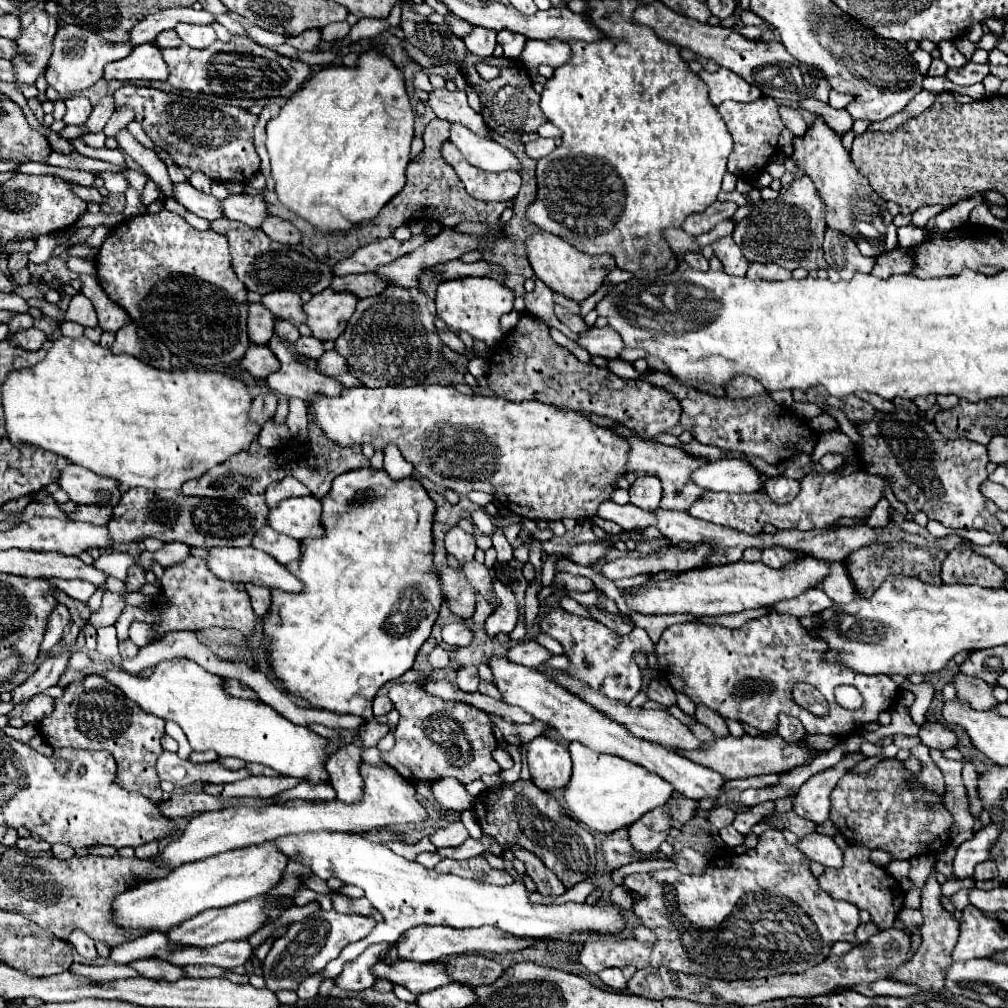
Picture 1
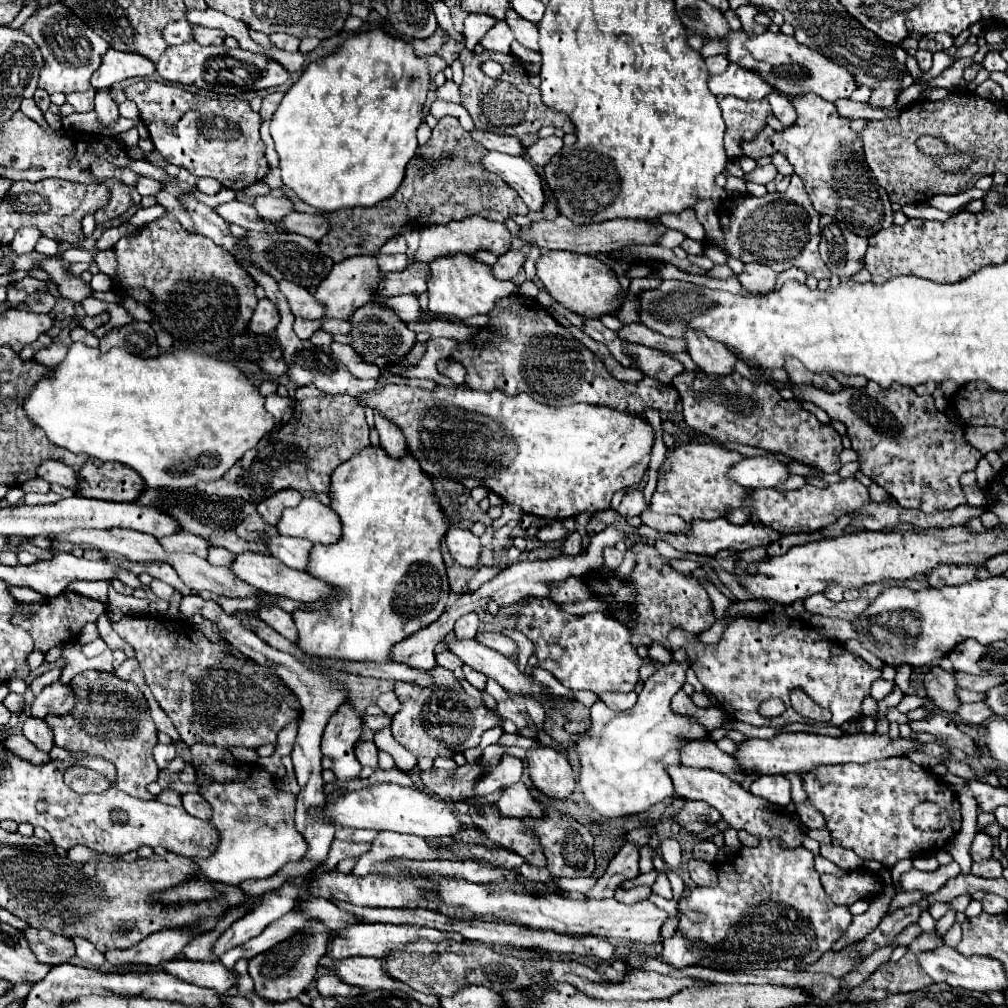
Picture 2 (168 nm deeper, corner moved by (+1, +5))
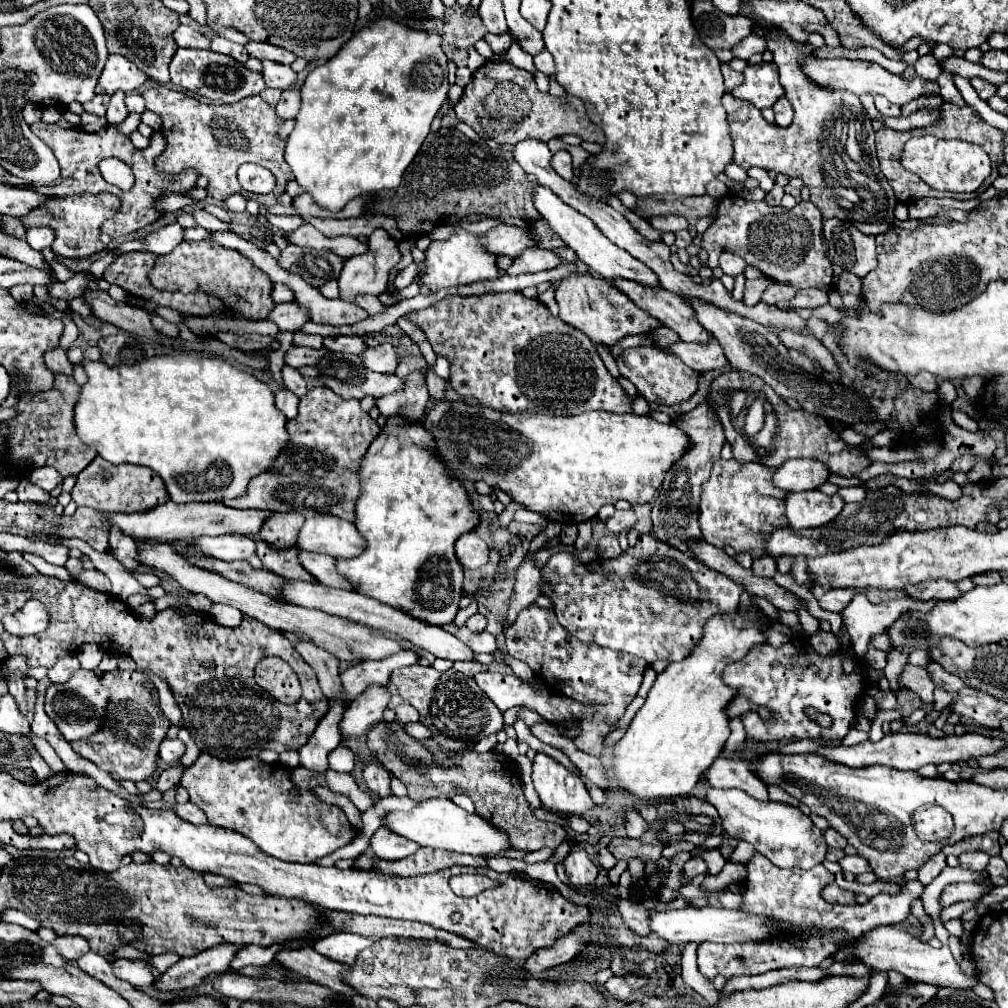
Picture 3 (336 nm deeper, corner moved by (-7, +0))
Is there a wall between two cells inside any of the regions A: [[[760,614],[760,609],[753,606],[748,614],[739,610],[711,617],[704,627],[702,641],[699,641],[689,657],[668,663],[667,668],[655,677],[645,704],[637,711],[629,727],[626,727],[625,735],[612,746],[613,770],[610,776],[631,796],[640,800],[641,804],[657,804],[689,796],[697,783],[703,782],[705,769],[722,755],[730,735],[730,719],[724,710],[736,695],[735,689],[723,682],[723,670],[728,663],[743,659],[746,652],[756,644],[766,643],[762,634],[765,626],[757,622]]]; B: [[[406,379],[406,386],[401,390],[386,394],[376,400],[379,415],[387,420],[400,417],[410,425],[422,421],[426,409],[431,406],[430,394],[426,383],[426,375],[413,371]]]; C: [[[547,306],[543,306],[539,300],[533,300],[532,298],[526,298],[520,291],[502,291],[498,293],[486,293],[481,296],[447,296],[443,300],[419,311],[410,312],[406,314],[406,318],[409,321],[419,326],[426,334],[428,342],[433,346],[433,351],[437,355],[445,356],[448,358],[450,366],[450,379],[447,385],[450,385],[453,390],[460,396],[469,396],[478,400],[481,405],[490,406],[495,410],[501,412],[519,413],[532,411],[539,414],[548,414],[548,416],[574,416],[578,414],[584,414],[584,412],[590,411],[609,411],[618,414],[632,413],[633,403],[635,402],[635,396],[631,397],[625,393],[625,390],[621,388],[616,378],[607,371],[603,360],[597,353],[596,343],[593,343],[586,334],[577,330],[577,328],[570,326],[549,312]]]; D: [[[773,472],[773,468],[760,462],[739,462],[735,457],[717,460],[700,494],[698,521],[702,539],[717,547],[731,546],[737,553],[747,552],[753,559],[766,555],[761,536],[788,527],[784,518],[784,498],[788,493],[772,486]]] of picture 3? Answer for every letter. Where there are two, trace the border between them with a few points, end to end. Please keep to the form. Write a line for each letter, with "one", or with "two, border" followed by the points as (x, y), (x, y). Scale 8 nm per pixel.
A: one
B: one
C: one
D: one

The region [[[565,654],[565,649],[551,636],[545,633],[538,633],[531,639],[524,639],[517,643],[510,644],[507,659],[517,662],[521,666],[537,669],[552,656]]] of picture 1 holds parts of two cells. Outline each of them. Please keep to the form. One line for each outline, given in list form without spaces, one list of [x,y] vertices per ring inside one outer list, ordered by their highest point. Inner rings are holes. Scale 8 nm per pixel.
[[[538,633],[535,637],[531,638],[535,642],[538,642],[541,646],[544,646],[546,650],[550,650],[550,653],[554,656],[565,654],[565,649],[558,642],[558,640],[553,639],[551,636],[545,633]]]
[[[531,639],[510,644],[507,653],[507,659],[511,662],[517,662],[521,666],[532,667],[532,669],[537,669],[552,656],[550,650],[546,650],[544,646]]]

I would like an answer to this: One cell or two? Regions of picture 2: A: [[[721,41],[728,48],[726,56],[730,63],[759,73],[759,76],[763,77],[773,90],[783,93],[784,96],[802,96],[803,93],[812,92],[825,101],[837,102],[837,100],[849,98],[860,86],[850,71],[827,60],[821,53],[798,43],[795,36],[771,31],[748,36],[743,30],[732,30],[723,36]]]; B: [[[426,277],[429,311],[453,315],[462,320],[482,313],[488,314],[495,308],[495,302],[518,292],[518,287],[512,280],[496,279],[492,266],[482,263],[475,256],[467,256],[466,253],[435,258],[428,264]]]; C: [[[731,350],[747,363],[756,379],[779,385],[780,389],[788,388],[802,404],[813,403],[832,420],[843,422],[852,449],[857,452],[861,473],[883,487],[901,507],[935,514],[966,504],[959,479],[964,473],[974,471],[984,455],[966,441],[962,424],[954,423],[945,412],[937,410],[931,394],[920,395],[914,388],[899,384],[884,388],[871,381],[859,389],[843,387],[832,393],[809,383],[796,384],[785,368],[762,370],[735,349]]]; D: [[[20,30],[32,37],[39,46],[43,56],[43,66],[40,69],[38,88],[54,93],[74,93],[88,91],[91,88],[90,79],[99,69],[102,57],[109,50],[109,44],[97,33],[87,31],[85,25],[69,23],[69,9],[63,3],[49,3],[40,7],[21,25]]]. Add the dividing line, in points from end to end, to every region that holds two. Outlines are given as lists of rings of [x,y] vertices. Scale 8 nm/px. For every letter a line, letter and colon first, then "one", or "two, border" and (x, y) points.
A: one
B: one
C: one
D: one

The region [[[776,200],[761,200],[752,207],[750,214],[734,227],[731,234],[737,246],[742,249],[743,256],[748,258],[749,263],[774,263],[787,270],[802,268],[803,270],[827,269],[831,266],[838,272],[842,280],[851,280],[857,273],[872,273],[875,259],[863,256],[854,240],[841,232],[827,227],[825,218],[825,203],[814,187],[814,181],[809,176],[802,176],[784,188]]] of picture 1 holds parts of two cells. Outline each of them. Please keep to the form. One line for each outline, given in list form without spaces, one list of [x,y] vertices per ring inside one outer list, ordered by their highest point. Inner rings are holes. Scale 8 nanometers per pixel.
[[[802,176],[784,188],[776,200],[761,200],[752,207],[750,214],[734,227],[731,234],[749,263],[774,263],[787,270],[827,269],[823,254],[823,241],[827,222],[825,203],[809,176]]]
[[[827,227],[823,241],[827,265],[838,272],[842,280],[851,280],[857,273],[872,273],[875,259],[863,256],[854,240]]]

